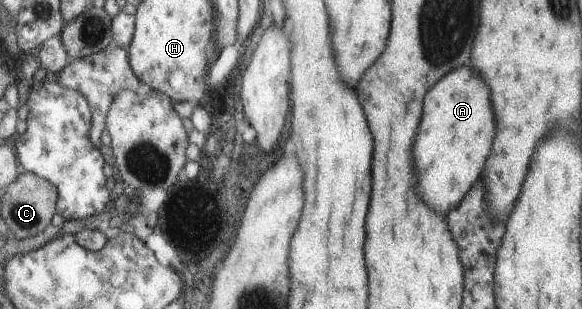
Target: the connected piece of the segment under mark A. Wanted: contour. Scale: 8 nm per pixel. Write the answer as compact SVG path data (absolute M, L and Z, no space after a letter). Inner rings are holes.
M468 67L454 69L428 93L428 101L424 101L424 125L420 125L416 149L412 149L416 177L420 177L416 191L424 197L424 203L432 205L436 213L450 213L483 175L492 139L494 117L488 87Z

